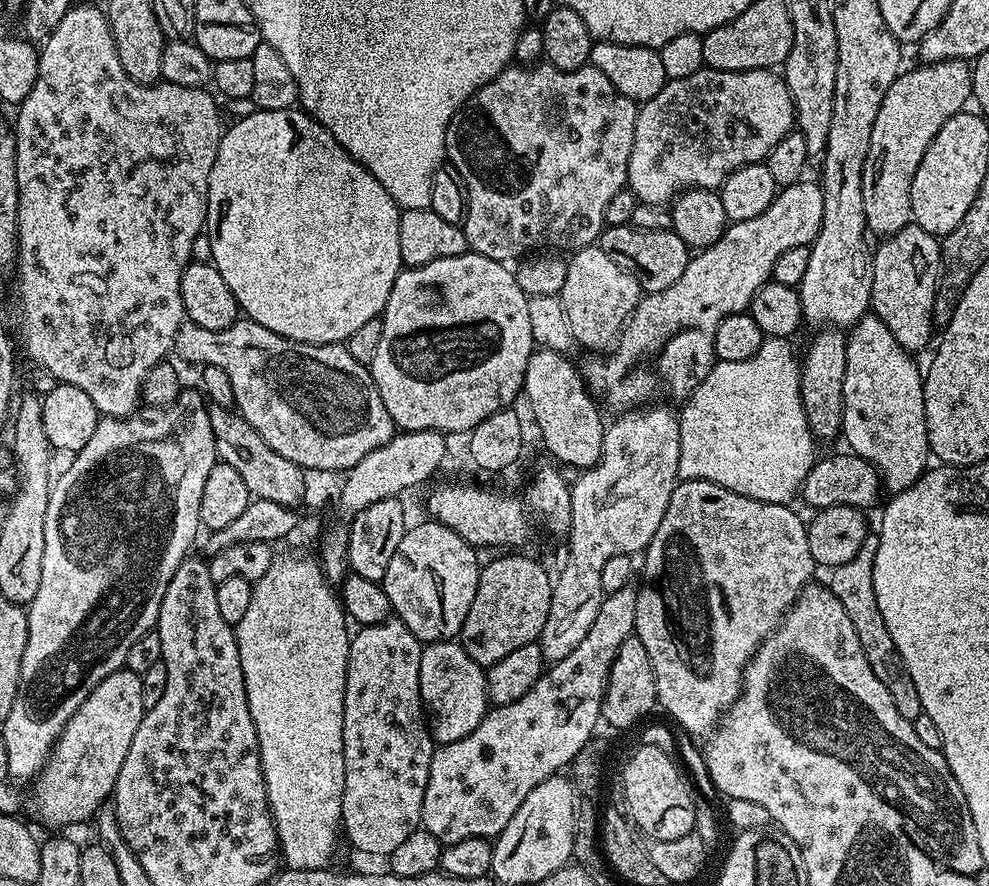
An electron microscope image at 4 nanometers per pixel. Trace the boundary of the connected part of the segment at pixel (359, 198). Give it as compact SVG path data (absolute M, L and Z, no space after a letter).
M296 106L282 110L252 110L237 124L229 128L227 125L218 142L218 154L214 158L214 170L210 170L208 187L206 248L212 252L212 263L218 274L222 274L226 286L230 286L230 294L234 294L239 311L247 319L266 326L266 330L274 330L274 334L282 334L298 342L338 344L348 341L354 330L359 330L365 322L370 322L370 318L380 316L384 311L390 290L402 271L402 249L398 242L401 211L394 198L386 194L386 186L382 186L382 182L378 182L378 178L374 178L374 174L370 174L370 170L357 162L349 152L342 150L340 143L313 116Z

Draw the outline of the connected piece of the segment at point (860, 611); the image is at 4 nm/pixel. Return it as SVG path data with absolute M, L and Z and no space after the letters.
M870 534L858 546L858 554L850 558L850 562L842 562L842 566L831 569L830 587L834 598L842 602L842 606L854 625L854 634L858 634L858 642L862 646L862 654L866 654L866 662L870 662L870 670L878 674L878 682L890 690L890 698L894 698L894 707L898 714L907 720L916 720L923 713L922 698L918 698L910 674L904 668L902 658L894 646L894 638L890 638L890 630L886 630L886 622L882 618L882 610L878 610L878 598L874 598L874 554L878 554L879 535Z

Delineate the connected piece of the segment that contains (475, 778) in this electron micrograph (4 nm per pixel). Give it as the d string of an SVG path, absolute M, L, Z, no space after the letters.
M627 586L607 593L598 610L598 618L594 618L594 626L590 626L586 638L582 638L582 642L578 642L566 658L555 661L545 670L538 682L534 682L534 686L518 698L518 702L493 707L469 736L433 751L420 822L425 830L440 840L441 845L462 842L462 838L471 836L499 836L502 830L506 830L506 822L514 818L514 810L526 802L526 794L530 794L538 782L567 769L589 740L597 735L596 723L599 725L602 720L610 666L618 654L618 646L622 646L622 642L635 633L637 614L638 591L635 587Z

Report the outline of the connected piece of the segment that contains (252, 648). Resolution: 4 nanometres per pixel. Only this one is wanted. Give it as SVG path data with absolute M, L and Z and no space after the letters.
M288 552L285 556L277 555L273 559L270 570L262 574L262 578L252 585L250 607L242 622L234 625L238 642L238 658L242 662L242 674L246 686L246 698L250 706L250 718L254 718L254 726L258 734L260 747L260 765L264 771L268 805L272 811L272 821L276 827L276 839L282 860L290 868L327 868L333 862L332 855L336 852L336 839L341 839L342 825L342 794L344 793L344 743L342 742L342 722L344 721L344 691L346 690L346 670L348 669L348 642L350 639L349 621L346 619L344 605L333 585L324 577L319 563L308 556L295 556Z

